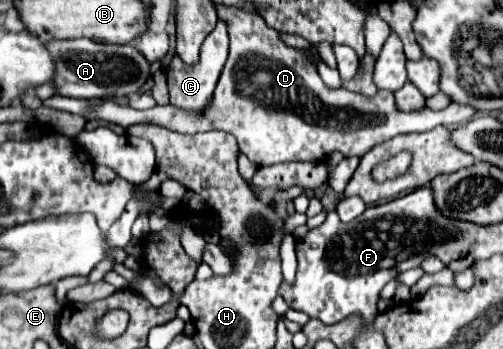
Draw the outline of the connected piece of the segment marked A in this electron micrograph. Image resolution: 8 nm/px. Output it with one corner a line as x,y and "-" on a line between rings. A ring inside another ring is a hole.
88,38
76,40
50,40
46,42
46,50
54,60
54,78
52,86
56,94
70,98
102,98
102,96
118,96
118,86
142,86
150,74
150,64
144,56
128,44
104,44

